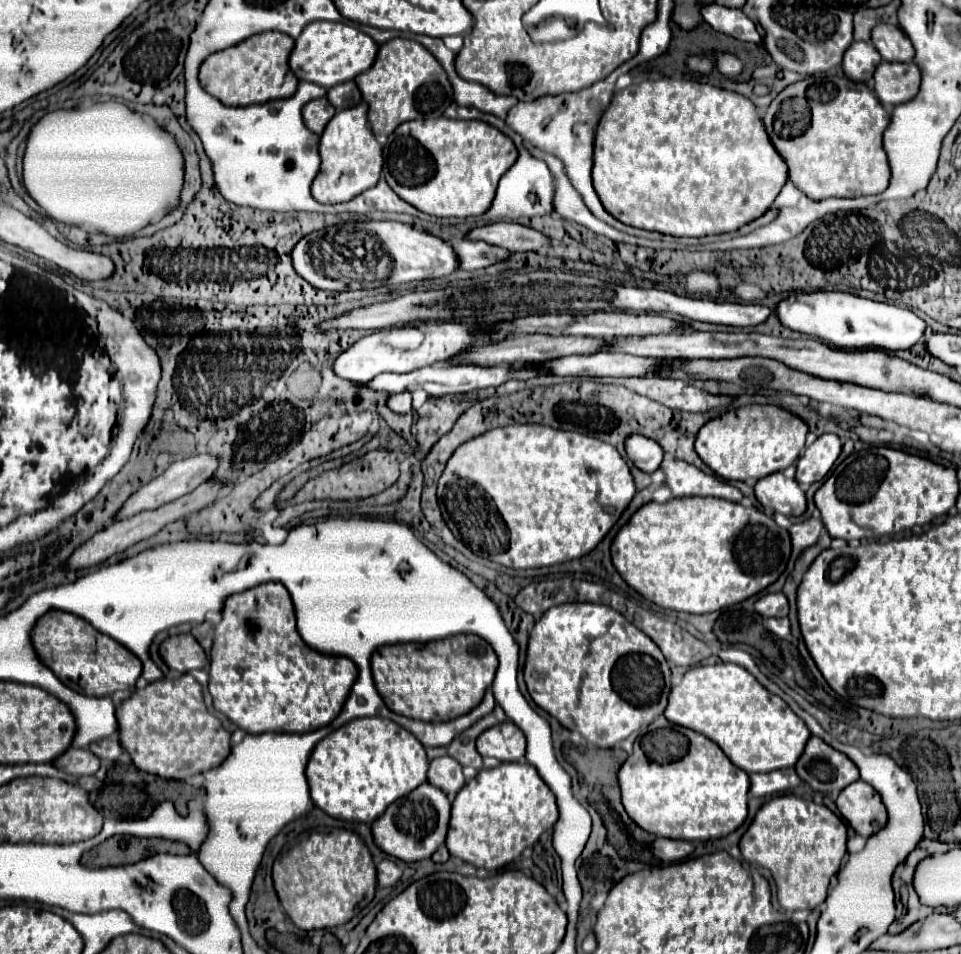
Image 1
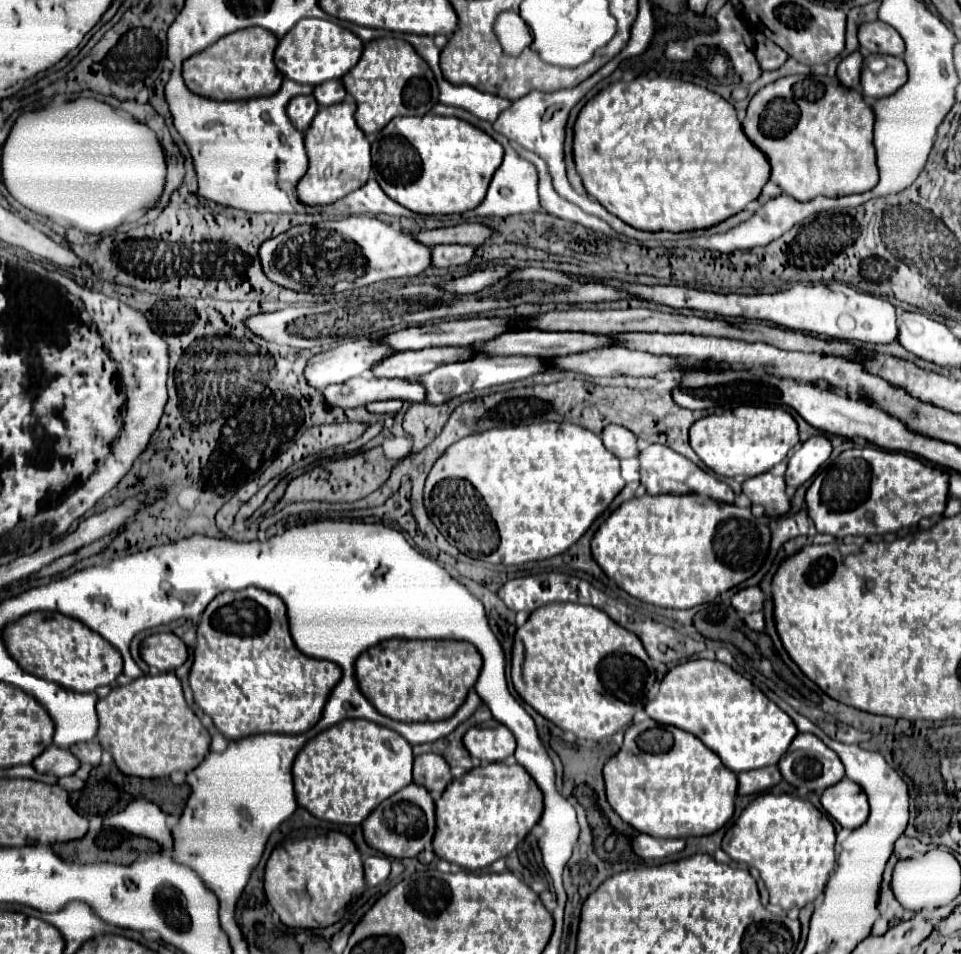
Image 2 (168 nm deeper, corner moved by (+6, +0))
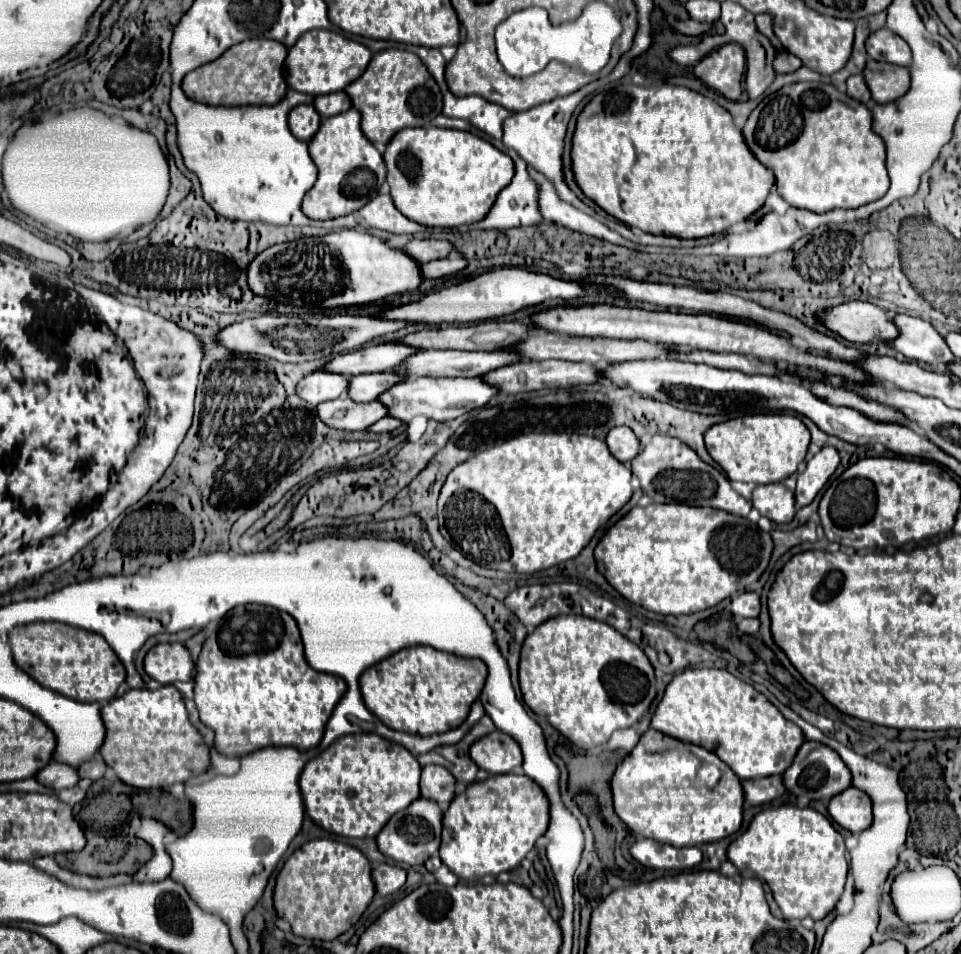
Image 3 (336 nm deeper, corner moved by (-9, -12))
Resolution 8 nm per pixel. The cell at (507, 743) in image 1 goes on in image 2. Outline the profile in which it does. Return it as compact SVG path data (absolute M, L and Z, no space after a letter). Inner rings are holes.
M487 720L467 730L463 744L481 762L503 762L515 752L515 736L497 720Z

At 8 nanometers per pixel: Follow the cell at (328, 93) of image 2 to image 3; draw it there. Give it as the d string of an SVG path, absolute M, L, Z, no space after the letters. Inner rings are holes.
M330 92L328 96L316 96L314 108L316 108L316 112L320 112L322 118L328 118L328 116L346 112L348 108L352 108L352 102L346 92Z

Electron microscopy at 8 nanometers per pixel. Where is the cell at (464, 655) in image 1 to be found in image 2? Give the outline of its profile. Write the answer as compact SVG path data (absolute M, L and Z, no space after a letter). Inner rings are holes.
M391 638L367 648L355 662L355 674L365 698L393 720L447 720L475 686L483 658L471 642Z

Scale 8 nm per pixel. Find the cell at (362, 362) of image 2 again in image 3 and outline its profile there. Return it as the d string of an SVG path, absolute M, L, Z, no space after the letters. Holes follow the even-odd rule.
M312 372L298 382L296 394L308 404L316 406L320 402L338 398L340 394L346 392L346 388L348 388L348 376L330 372Z

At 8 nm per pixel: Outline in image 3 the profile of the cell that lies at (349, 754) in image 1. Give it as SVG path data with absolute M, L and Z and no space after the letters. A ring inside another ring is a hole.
M348 734L312 758L298 780L306 814L330 834L376 838L384 824L420 798L420 764L400 744L378 734Z

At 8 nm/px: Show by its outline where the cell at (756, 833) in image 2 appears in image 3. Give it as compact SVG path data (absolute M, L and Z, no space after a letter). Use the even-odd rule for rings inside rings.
M782 804L778 808L758 812L752 818L748 830L730 844L728 860L740 872L750 872L760 880L766 880L784 918L798 918L798 920L806 916L810 916L812 920L822 920L830 910L834 910L838 898L844 892L848 876L848 860L842 834L832 826L832 822L826 816L822 816L814 808L798 808L792 804Z

